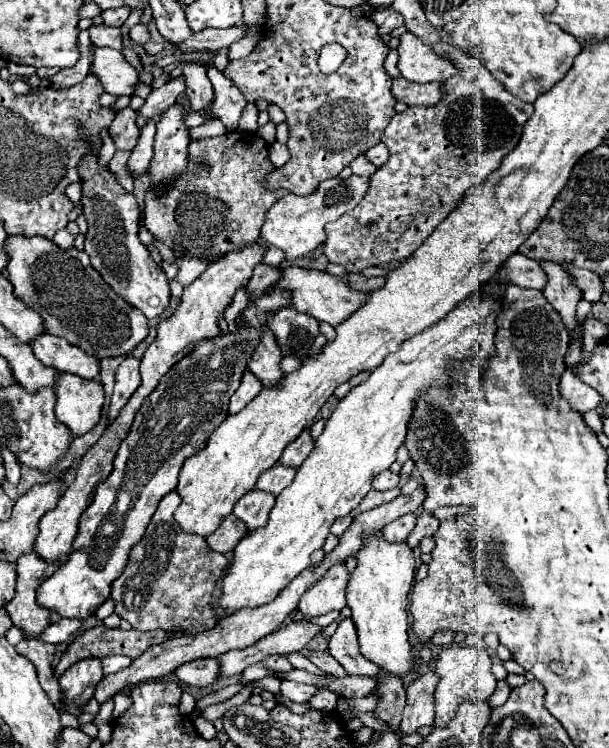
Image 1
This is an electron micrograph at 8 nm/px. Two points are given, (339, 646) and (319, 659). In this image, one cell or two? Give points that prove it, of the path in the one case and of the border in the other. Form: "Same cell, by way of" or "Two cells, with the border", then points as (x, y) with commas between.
Two cells, with the border (328, 652), (349, 674)

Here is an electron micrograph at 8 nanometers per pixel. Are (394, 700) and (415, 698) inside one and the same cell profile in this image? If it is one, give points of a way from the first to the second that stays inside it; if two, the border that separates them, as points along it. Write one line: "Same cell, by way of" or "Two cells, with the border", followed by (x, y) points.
Two cells, with the border (399, 727), (403, 719), (403, 712), (406, 700), (404, 685)

